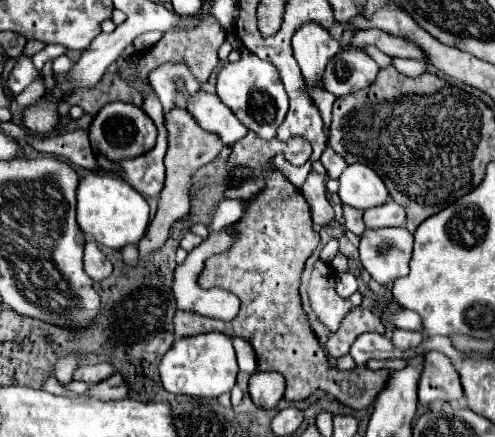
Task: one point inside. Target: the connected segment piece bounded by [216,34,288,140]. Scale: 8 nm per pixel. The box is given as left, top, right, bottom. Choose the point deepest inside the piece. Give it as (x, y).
(251, 88)

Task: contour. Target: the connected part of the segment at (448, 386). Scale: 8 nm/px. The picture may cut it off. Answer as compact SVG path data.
M428 352L424 356L424 370L418 380L418 402L430 404L436 400L452 402L462 396L460 376L448 356L442 352Z

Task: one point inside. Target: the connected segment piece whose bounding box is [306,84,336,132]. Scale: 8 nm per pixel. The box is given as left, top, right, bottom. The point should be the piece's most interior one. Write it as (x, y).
(324, 100)

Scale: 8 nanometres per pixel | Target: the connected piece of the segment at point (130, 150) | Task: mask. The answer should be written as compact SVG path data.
M110 102L106 104L96 116L90 126L90 144L96 154L106 156L108 160L126 160L146 154L156 144L156 126L146 116L146 112L134 104L124 102Z

